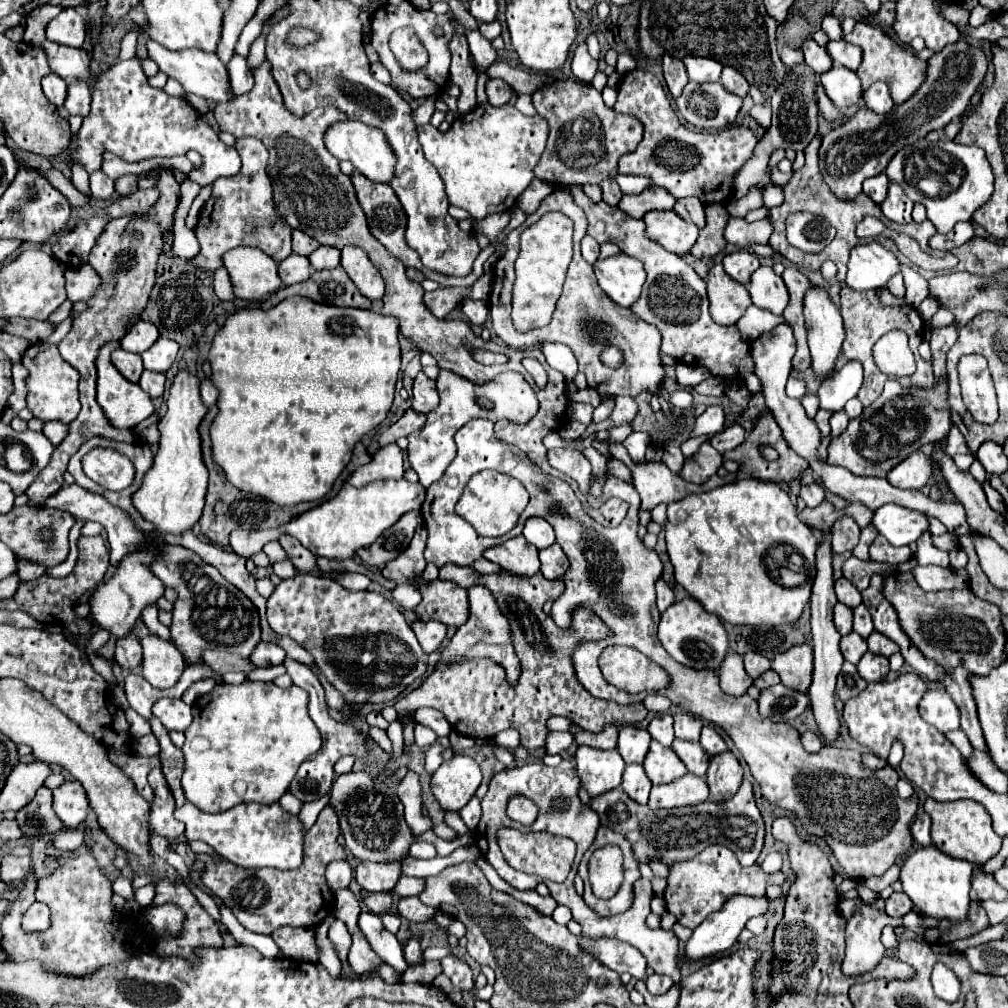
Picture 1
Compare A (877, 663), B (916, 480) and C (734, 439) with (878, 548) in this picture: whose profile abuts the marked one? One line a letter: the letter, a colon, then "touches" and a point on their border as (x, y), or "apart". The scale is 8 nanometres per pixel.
A: apart
B: apart
C: apart

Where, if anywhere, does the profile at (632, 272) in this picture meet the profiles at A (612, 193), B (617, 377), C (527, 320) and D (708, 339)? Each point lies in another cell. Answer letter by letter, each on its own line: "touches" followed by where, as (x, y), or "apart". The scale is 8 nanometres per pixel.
A: apart
B: touches (605, 292)
C: apart
D: touches (644, 270)

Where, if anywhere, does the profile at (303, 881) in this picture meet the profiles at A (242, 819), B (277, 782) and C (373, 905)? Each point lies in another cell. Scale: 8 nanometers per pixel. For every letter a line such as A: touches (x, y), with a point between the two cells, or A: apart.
A: touches (268, 867)
B: apart
C: apart

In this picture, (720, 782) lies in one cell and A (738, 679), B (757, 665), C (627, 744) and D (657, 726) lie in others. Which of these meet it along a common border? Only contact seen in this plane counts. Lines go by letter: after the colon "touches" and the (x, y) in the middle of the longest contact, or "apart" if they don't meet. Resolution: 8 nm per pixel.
A: apart
B: apart
C: apart
D: apart

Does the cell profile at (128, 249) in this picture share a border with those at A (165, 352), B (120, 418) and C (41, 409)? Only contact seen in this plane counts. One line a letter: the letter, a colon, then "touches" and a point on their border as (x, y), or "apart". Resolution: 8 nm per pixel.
A: apart
B: touches (95, 391)
C: touches (78, 383)

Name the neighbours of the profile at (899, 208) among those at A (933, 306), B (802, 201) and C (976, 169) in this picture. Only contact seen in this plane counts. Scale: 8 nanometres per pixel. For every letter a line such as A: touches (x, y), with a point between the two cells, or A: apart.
A: apart
B: touches (881, 210)
C: touches (903, 189)

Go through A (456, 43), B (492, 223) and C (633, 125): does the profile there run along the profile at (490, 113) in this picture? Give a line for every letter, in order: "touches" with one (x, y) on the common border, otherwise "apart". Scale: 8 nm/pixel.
A: touches (470, 111)
B: touches (493, 214)
C: touches (545, 142)

